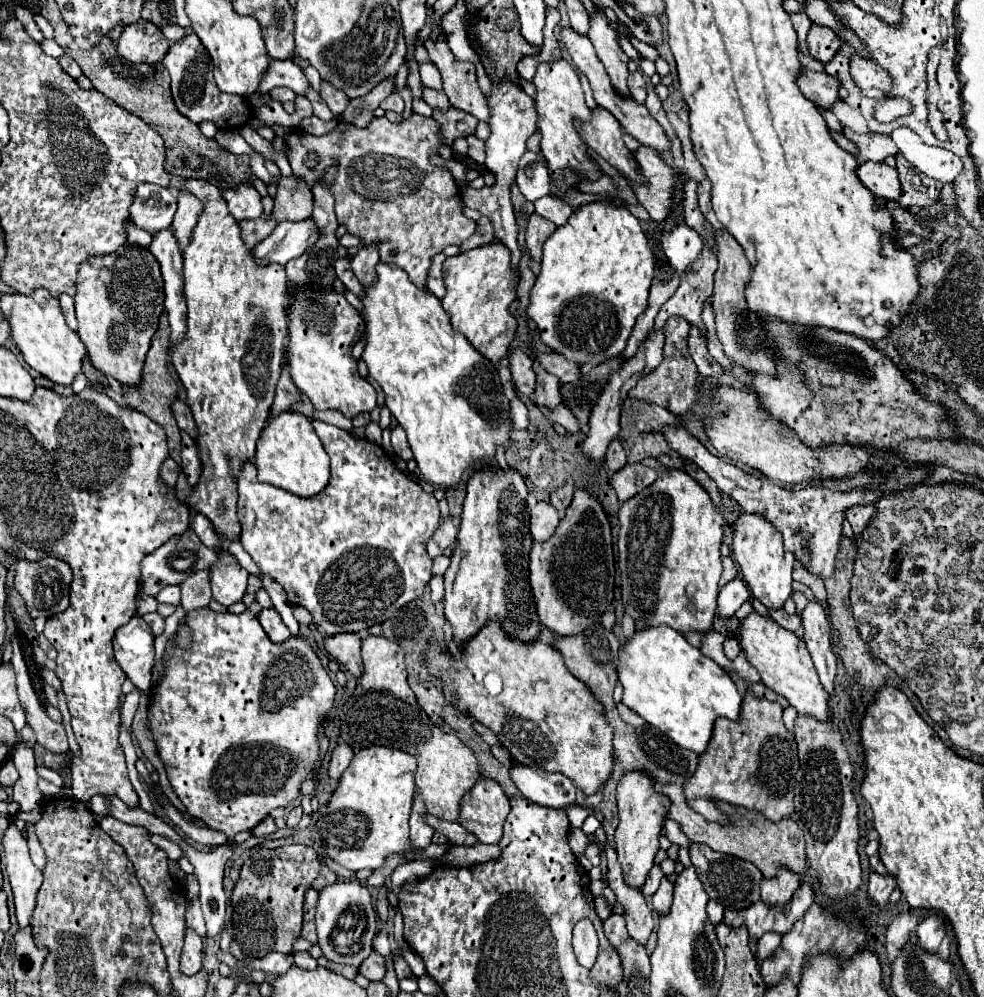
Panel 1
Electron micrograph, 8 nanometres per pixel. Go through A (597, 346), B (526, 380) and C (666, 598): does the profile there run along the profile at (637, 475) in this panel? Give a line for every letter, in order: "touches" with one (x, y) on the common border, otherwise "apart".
A: apart
B: apart
C: touches (639, 491)

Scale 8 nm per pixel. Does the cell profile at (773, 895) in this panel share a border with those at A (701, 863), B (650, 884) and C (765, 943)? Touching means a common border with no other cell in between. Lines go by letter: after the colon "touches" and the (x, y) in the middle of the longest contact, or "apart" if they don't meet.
A: touches (759, 890)
B: apart
C: apart

